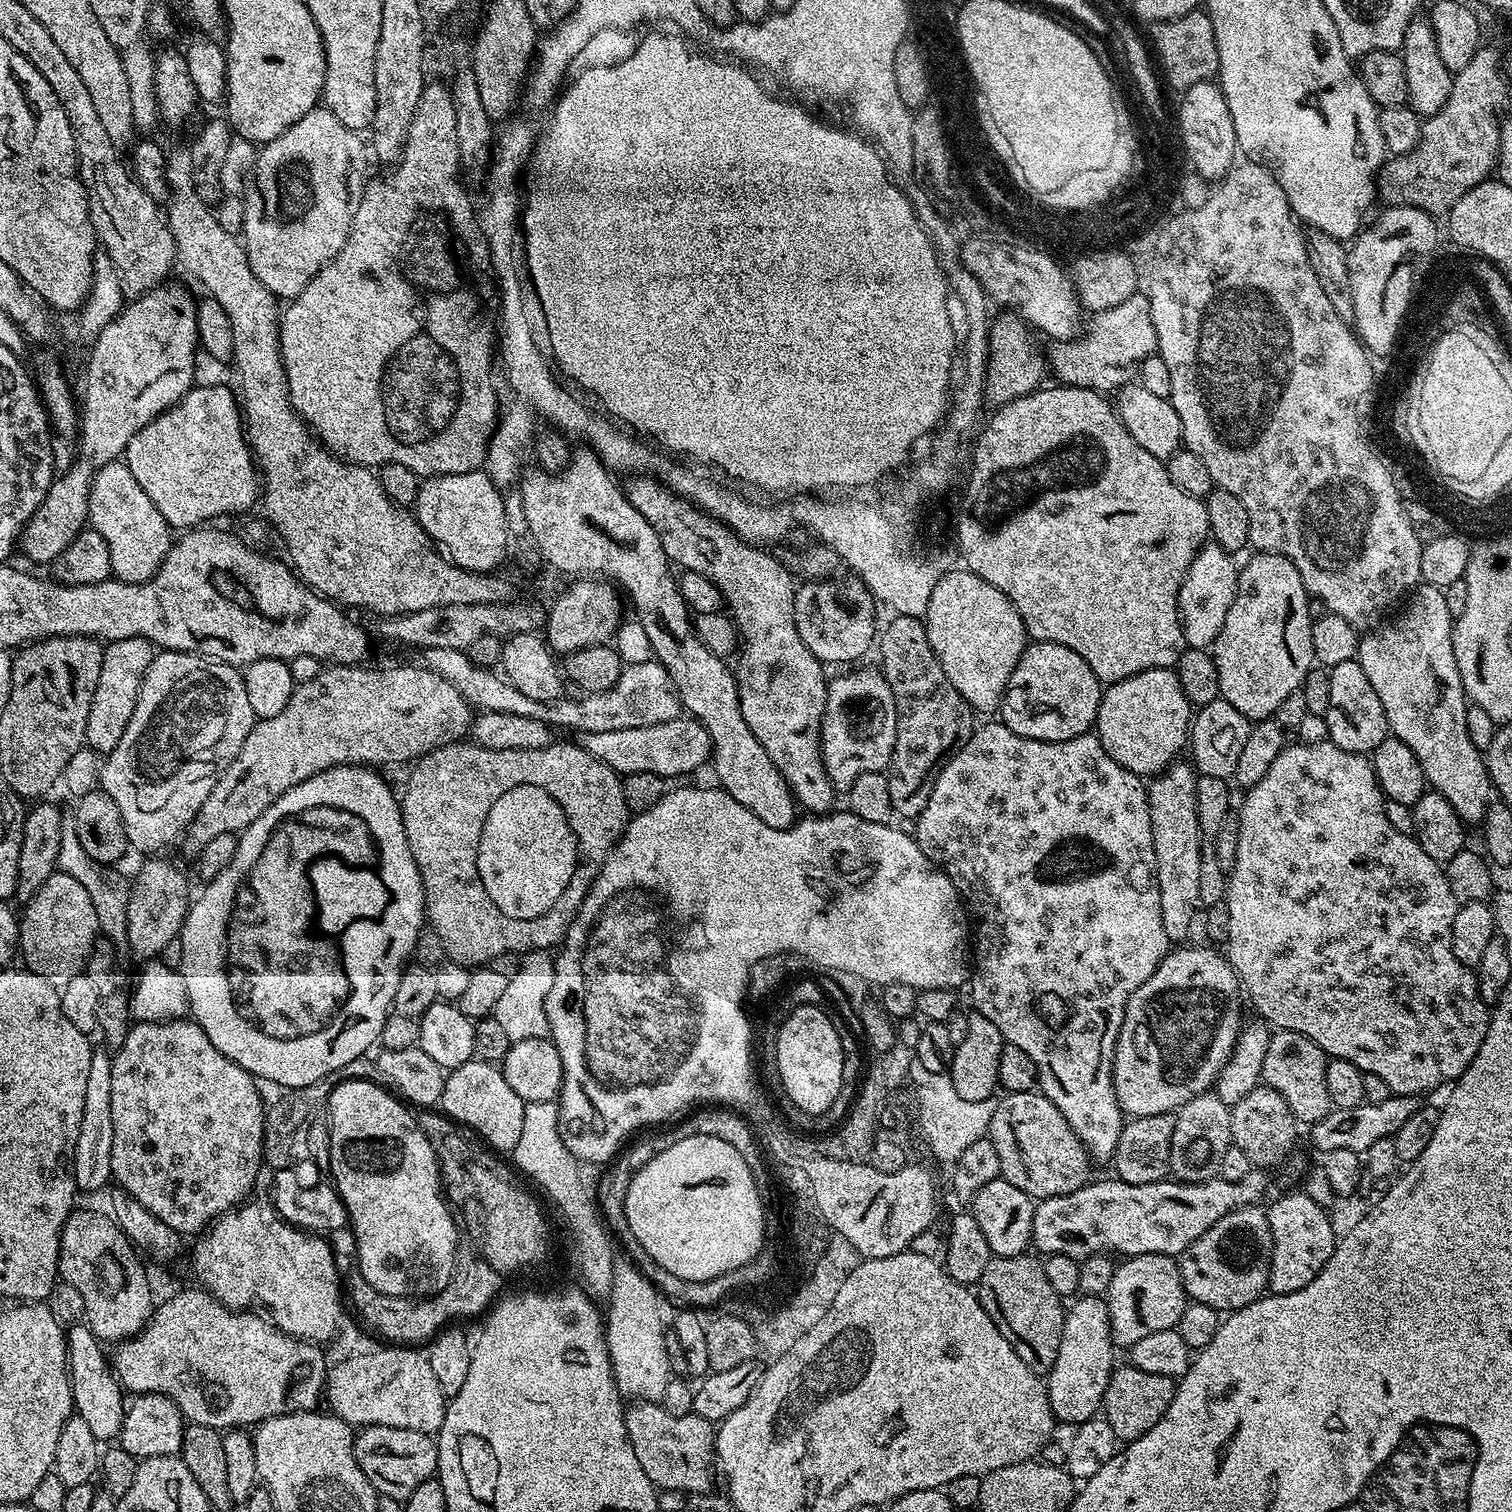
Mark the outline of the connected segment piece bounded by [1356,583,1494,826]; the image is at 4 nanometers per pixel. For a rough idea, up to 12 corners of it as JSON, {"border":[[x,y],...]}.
{"border":[[1421,583],[1360,661],[1391,735],[1479,825],[1494,789],[1466,726],[1444,589]]}

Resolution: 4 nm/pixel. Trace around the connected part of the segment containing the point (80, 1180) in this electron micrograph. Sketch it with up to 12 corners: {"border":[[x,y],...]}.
{"border":[[109,1053],[91,1056],[73,1164],[79,1191],[112,1177]]}

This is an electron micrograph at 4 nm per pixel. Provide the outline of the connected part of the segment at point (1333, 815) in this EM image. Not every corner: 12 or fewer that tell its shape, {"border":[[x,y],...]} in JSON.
{"border":[[1371,759],[1243,793],[1228,963],[1261,1021],[1423,1097],[1490,1019]]}

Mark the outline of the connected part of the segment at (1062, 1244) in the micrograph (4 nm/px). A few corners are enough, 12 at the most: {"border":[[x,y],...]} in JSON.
{"border":[[1268,1180],[1083,1184],[1036,1204],[1044,1256],[1179,1257]]}

